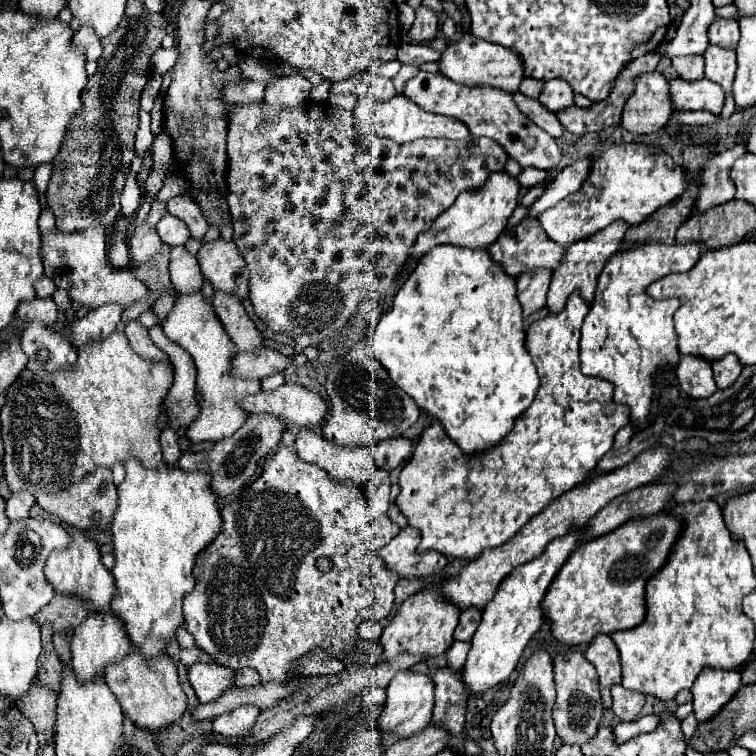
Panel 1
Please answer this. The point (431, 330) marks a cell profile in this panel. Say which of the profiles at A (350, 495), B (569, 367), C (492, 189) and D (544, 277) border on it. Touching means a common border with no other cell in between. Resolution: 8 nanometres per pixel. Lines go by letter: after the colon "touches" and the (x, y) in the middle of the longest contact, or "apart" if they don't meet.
A: apart
B: touches (513, 421)
C: touches (452, 245)
D: touches (517, 298)

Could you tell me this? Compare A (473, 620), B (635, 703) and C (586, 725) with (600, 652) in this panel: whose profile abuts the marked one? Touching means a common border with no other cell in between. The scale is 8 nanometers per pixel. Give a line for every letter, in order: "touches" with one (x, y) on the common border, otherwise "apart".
A: apart
B: touches (610, 693)
C: touches (597, 676)

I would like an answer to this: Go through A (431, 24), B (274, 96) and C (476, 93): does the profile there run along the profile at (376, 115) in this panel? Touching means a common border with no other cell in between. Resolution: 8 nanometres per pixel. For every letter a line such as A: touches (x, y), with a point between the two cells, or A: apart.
A: apart
B: apart
C: touches (438, 113)

